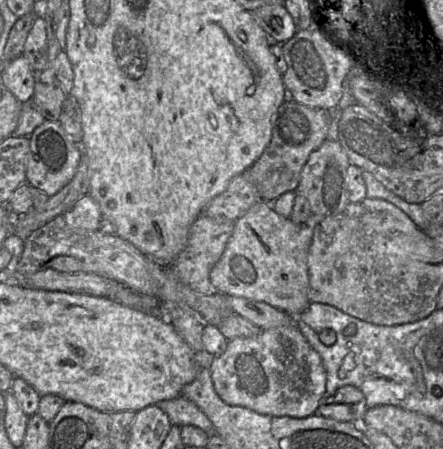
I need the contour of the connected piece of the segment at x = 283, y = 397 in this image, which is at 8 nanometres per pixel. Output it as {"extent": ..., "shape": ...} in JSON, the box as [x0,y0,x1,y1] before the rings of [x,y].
{"extent":[208,323,326,418],"shape":[[[296,323],[262,329],[256,337],[229,340],[226,351],[214,356],[208,369],[215,391],[225,403],[260,414],[306,418],[317,413],[325,398],[326,371],[322,359]]]}

